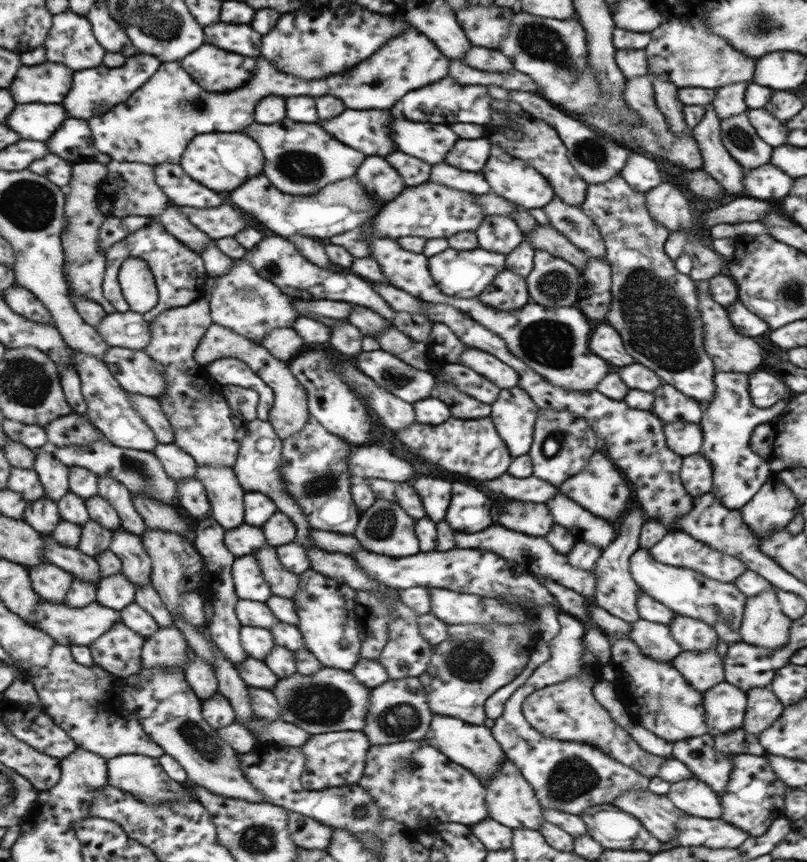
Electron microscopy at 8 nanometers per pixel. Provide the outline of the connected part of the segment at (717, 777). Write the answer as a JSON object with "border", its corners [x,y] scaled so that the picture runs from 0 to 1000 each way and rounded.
{"border":[[[879,850],[870,854],[851,856],[834,861],[834,871],[830,879],[843,883],[857,894],[862,904],[874,907],[890,923],[901,913],[907,897],[907,876],[890,872],[885,868],[886,858]]]}

